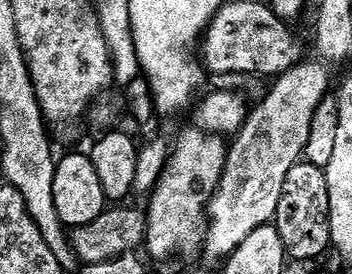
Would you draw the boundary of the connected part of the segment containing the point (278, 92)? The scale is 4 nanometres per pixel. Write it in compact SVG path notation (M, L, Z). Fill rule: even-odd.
M304 59L288 72L280 75L275 84L267 92L267 97L259 105L252 107L247 114L240 132L235 133L227 149L227 164L223 167L223 177L219 189L209 205L209 223L205 229L205 249L211 256L226 258L231 256L261 226L272 223L275 219L277 202L281 202L281 190L285 186L285 178L295 164L304 159L309 142L309 129L313 126L313 114L317 114L317 106L329 95L327 88L331 84L331 72L319 60Z

